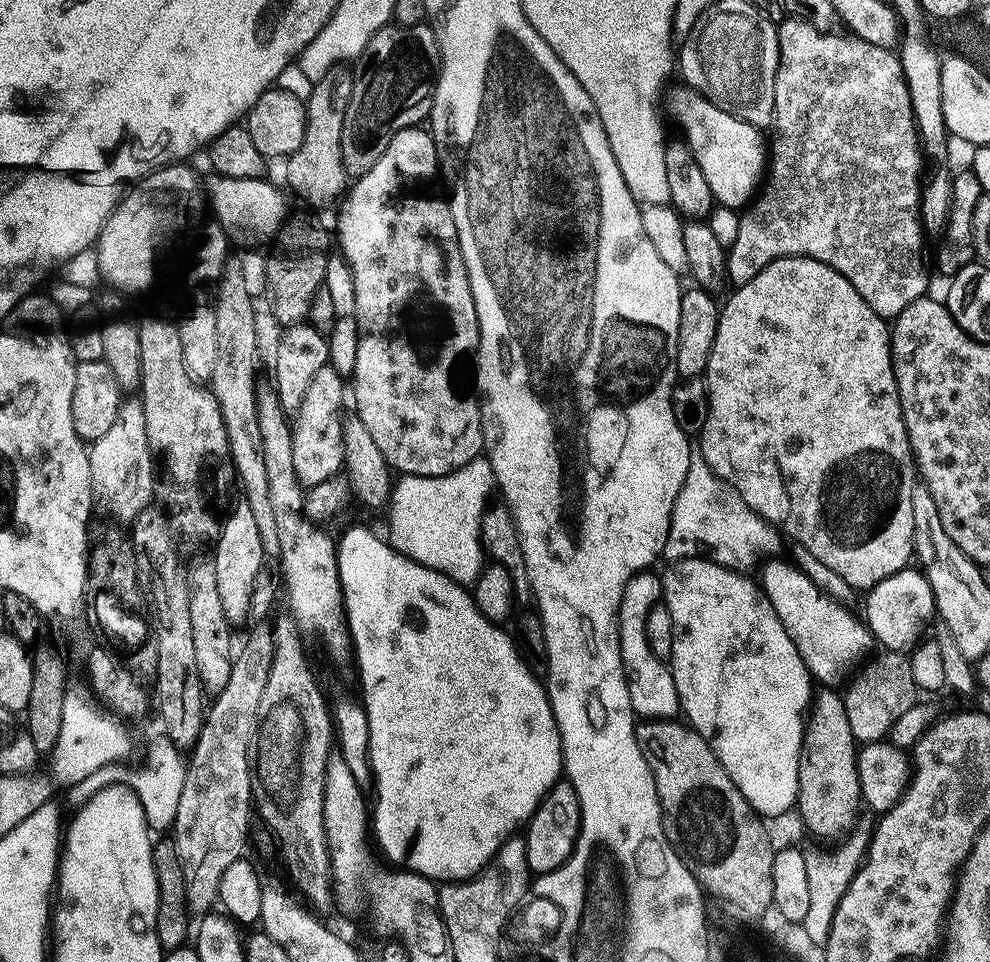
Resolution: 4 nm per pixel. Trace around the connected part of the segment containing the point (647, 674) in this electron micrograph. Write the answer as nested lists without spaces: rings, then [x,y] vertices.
[[[649,570],[635,576],[626,586],[626,594],[622,594],[622,606],[620,607],[620,645],[622,646],[622,662],[624,663],[624,673],[628,679],[628,689],[632,699],[632,708],[636,711],[637,717],[649,720],[670,720],[675,721],[681,715],[682,709],[678,698],[678,686],[672,677],[672,669],[667,663],[659,661],[654,656],[654,651],[647,641],[646,624],[650,612],[656,605],[661,603],[664,595],[664,582],[659,575],[655,576],[655,571]]]

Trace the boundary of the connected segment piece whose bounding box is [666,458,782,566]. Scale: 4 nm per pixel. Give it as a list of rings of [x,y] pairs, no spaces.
[[[702,458],[693,459],[690,474],[674,506],[666,549],[669,561],[705,556],[715,564],[740,566],[736,564],[754,563],[756,556],[776,558],[781,555],[781,533],[744,503],[728,504],[727,494],[724,481],[714,470],[710,470],[708,463]]]

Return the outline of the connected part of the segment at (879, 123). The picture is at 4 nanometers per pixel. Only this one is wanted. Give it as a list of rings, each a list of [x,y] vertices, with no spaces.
[[[795,18],[785,19],[779,25],[780,30],[780,65],[778,78],[774,82],[774,102],[776,103],[776,137],[770,140],[770,171],[762,184],[762,191],[755,197],[754,203],[740,216],[738,242],[734,242],[728,253],[728,280],[736,288],[746,286],[746,282],[754,282],[766,266],[778,262],[782,258],[797,256],[810,258],[838,270],[871,308],[880,317],[889,322],[895,321],[914,302],[925,299],[928,292],[928,268],[924,265],[924,236],[926,229],[920,215],[922,203],[922,181],[924,176],[924,160],[926,153],[920,143],[920,131],[916,125],[914,106],[910,98],[910,90],[904,67],[895,51],[879,49],[853,34],[836,36],[827,32],[819,32],[813,24]]]

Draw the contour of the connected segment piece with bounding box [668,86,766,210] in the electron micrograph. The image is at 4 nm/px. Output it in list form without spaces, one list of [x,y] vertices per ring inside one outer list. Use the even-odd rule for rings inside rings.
[[[680,86],[669,98],[668,108],[684,131],[683,139],[701,166],[715,203],[733,210],[747,209],[766,176],[766,140],[760,137],[761,129],[726,114],[687,86]]]

